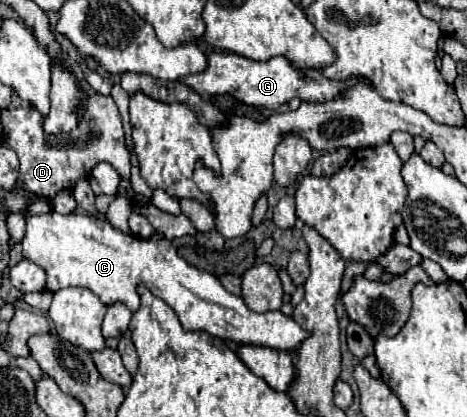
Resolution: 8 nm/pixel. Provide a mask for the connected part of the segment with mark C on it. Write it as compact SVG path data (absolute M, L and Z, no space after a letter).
M56 211L26 217L22 247L24 257L46 271L46 289L52 293L64 287L88 287L104 305L122 301L134 313L138 311L136 287L144 285L152 295L174 309L186 331L206 331L220 339L232 339L234 343L266 345L284 351L296 351L308 337L292 317L286 317L280 311L250 311L242 297L228 293L212 273L188 265L168 239L142 241L140 237L116 231L106 217L80 213L60 215Z

